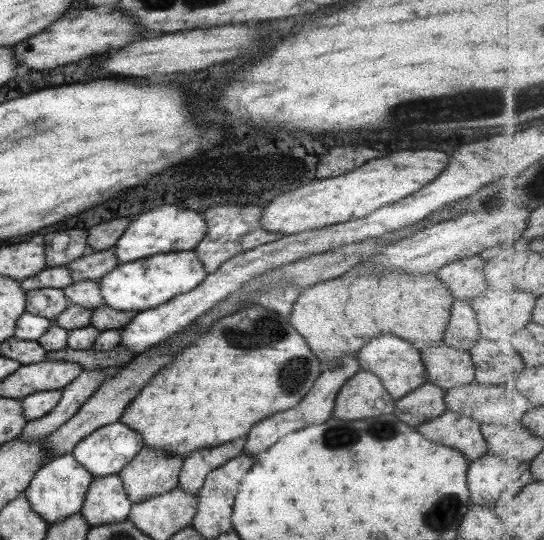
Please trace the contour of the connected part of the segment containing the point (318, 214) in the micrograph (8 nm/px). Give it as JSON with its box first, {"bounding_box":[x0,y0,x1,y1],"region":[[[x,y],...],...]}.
{"bounding_box":[259,150,448,235],"region":[[[399,150],[387,158],[379,158],[379,164],[377,160],[369,160],[357,170],[347,172],[347,176],[335,176],[331,180],[311,180],[311,184],[305,184],[303,188],[276,196],[275,200],[271,200],[271,204],[263,209],[259,224],[267,232],[291,235],[363,218],[373,210],[393,204],[419,190],[435,179],[447,164],[448,158],[443,152]]]}

